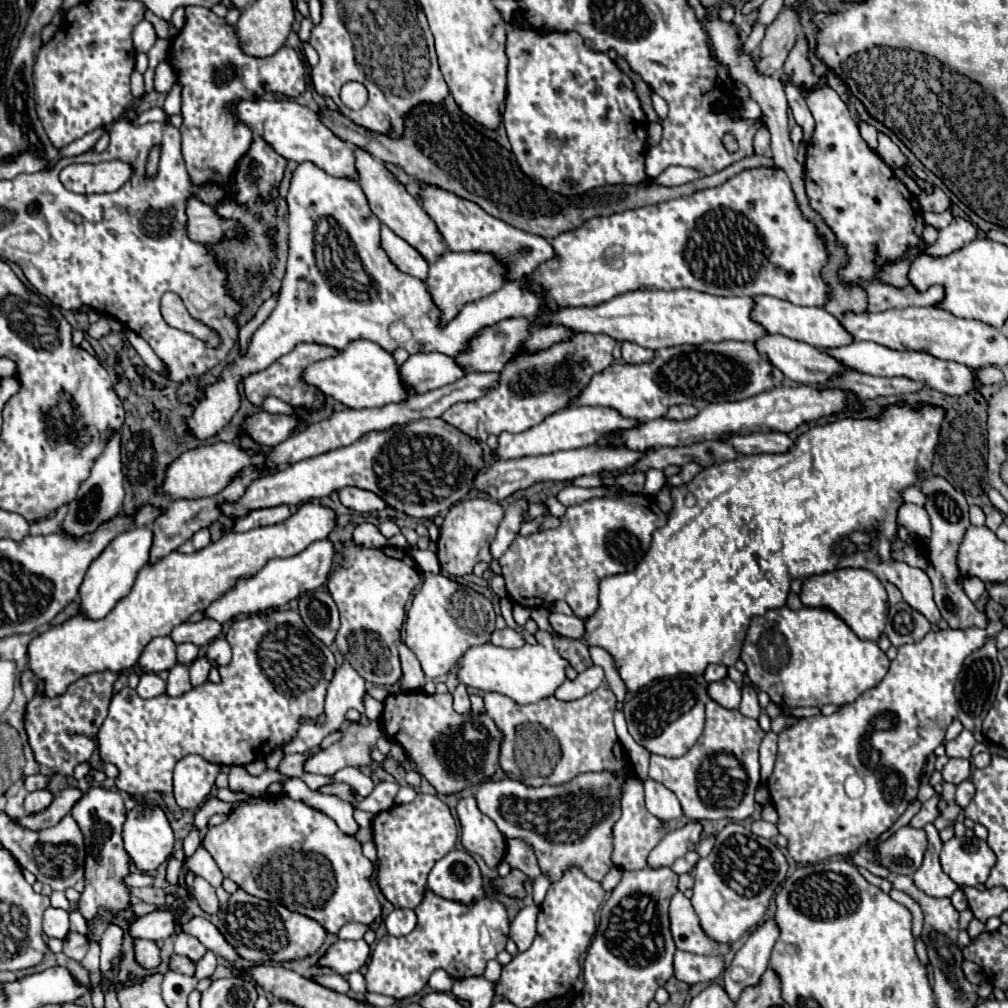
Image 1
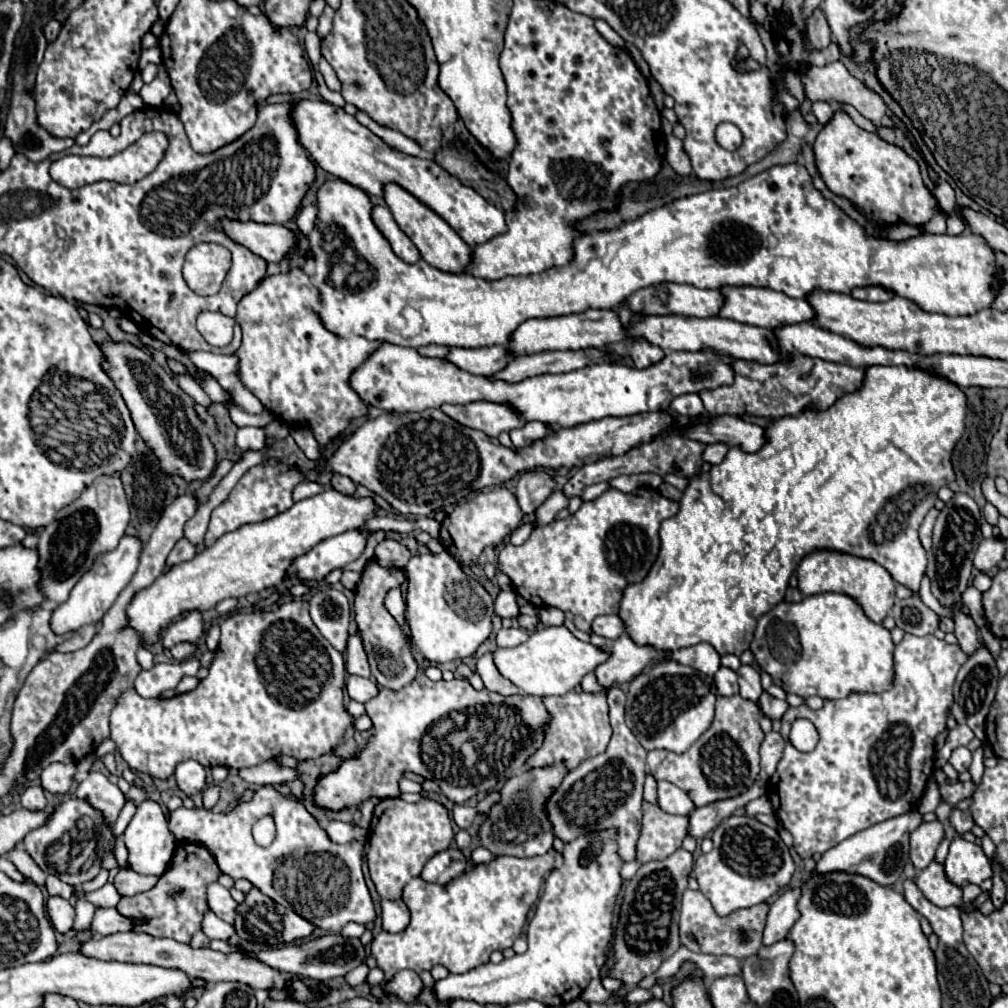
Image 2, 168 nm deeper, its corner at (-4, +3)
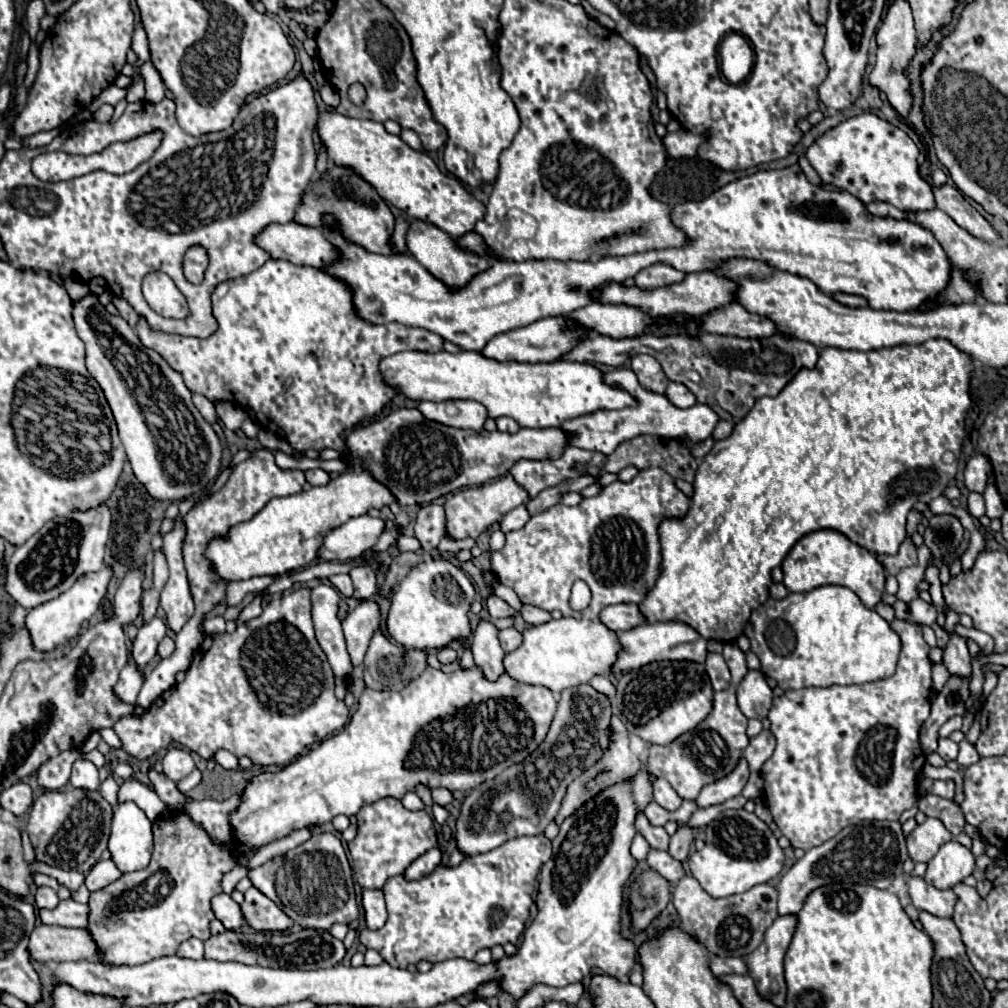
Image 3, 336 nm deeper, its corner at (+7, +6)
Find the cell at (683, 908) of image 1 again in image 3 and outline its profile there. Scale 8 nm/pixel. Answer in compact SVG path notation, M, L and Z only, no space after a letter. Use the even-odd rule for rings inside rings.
M684 876L672 890L672 902L678 912L682 932L686 932L690 938L700 942L710 954L716 954L716 956L744 958L754 948L758 948L766 928L778 916L776 892L774 892L774 886L770 884L760 884L750 888L750 892L714 900L702 890L702 886L692 876Z

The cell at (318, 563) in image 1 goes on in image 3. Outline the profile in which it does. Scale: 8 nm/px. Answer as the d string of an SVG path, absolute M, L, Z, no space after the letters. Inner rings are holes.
M368 514L350 518L346 524L328 532L318 550L318 558L328 562L350 562L370 550L384 532L384 520Z

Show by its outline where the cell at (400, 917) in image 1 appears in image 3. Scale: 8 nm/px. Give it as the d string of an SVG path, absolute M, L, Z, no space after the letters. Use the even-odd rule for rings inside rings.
M364 890L362 906L364 906L364 912L366 912L366 926L370 930L378 930L386 924L388 910L386 910L382 890Z

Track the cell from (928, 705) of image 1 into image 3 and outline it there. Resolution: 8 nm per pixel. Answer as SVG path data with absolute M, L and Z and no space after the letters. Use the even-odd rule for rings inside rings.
M894 620L890 626L902 642L894 676L868 684L786 690L772 702L768 720L770 732L776 736L778 744L774 754L762 766L764 802L792 848L810 850L834 838L846 826L862 820L898 820L904 810L918 802L916 778L926 762L918 744L918 732L930 716L928 698L934 664L928 656L930 646L922 638L922 628L918 624Z

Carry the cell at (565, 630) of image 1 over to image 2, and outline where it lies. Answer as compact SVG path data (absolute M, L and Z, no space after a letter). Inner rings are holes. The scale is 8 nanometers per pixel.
M603 615L593 621L593 633L613 641L625 633L625 623L619 615Z

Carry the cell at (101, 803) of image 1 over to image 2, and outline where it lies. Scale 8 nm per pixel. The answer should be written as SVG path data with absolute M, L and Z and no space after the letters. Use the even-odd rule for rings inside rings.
M91 771L79 783L75 795L79 799L87 801L89 805L93 805L95 809L99 809L109 825L115 823L115 819L125 803L125 795L121 793L121 789L117 785L113 785L103 773L97 773L97 771Z

